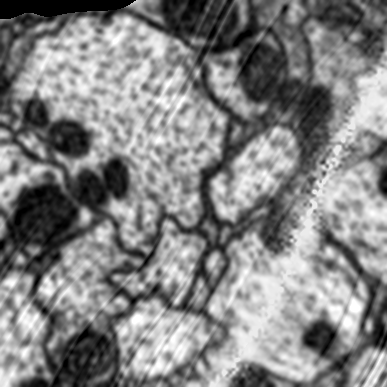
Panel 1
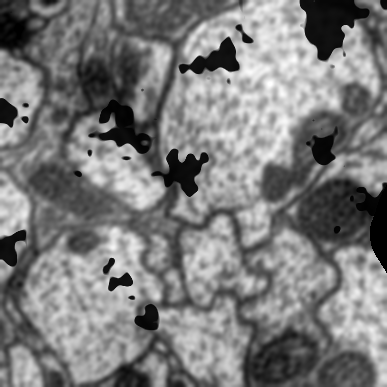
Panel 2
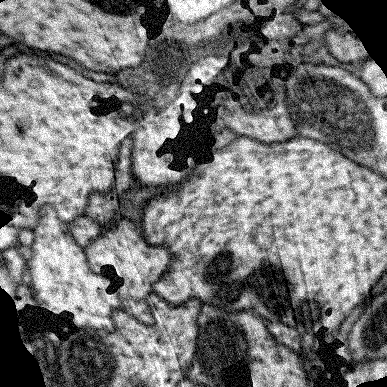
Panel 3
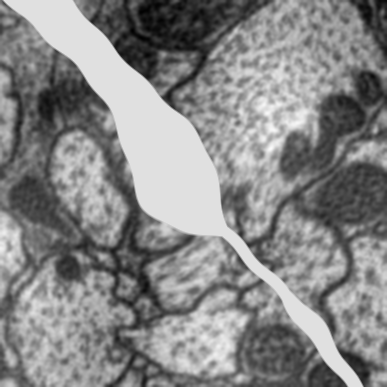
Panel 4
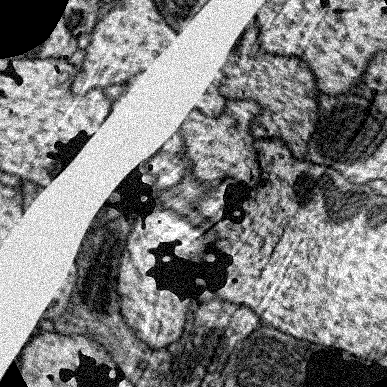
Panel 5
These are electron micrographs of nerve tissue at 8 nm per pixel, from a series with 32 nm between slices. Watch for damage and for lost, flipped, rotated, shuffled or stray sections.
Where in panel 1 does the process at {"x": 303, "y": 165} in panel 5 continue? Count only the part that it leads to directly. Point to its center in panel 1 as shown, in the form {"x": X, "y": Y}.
{"x": 123, "y": 119}

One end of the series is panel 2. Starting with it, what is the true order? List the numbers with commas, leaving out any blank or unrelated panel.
2, 5, 4, 3, 1

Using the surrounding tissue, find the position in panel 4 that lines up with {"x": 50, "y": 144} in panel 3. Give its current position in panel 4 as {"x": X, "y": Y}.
{"x": 76, "y": 348}

